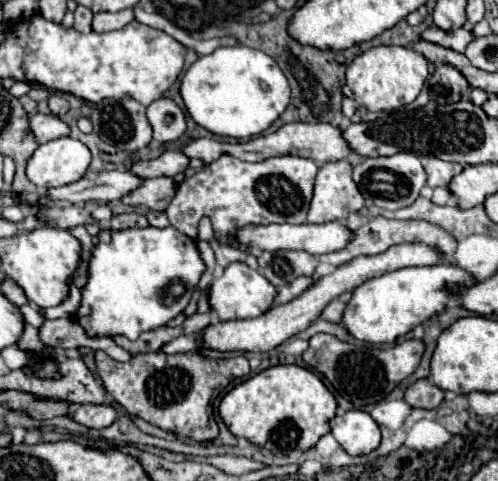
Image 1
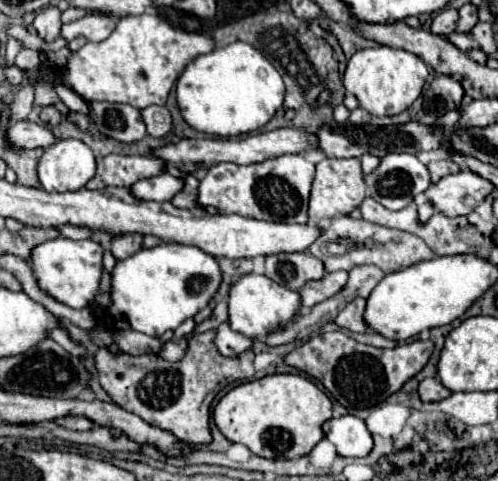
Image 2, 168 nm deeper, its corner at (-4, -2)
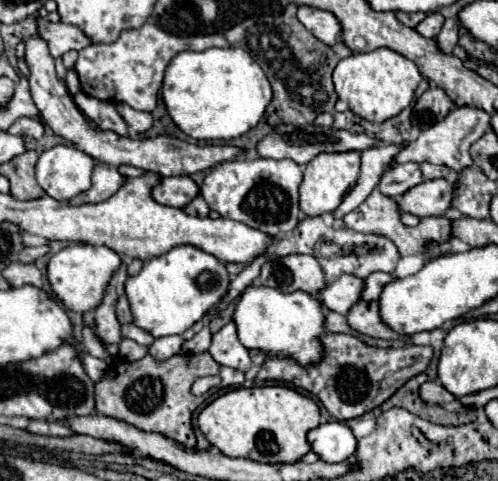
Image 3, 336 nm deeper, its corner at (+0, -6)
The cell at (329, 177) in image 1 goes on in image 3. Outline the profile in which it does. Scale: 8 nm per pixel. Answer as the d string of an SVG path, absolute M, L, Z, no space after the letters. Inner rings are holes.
M340 152L340 154L324 154L316 156L306 164L304 180L300 184L300 210L306 216L322 216L334 212L344 196L356 186L360 174L360 152Z

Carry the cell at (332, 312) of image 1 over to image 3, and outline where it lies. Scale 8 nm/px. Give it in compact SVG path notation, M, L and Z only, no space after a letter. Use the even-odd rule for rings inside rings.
M358 302L350 308L350 312L346 314L346 320L350 324L350 328L354 328L360 334L366 334L370 338L386 338L386 340L394 340L394 338L408 338L408 336L396 336L396 332L392 332L390 328L384 328L384 324L380 324L380 316L378 316L378 304L376 302Z

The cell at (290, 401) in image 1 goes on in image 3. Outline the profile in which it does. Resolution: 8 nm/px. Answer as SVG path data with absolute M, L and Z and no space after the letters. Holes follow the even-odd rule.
M280 384L262 388L234 388L218 396L198 414L198 426L208 442L226 456L270 464L294 464L310 452L306 434L308 430L320 426L320 408L312 398Z

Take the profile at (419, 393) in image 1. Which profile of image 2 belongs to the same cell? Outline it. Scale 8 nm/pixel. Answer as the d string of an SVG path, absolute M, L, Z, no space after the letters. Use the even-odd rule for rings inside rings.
M424 378L420 382L418 392L420 392L422 402L436 402L436 400L448 398L452 394L448 388L444 388L444 384L438 378Z

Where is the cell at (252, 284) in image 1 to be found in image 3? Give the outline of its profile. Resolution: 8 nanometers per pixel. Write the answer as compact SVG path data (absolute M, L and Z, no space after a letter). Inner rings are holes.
M250 284L234 308L234 324L238 338L246 348L258 348L266 354L296 356L300 364L320 360L320 332L324 330L322 304L306 292L282 294L274 288Z

